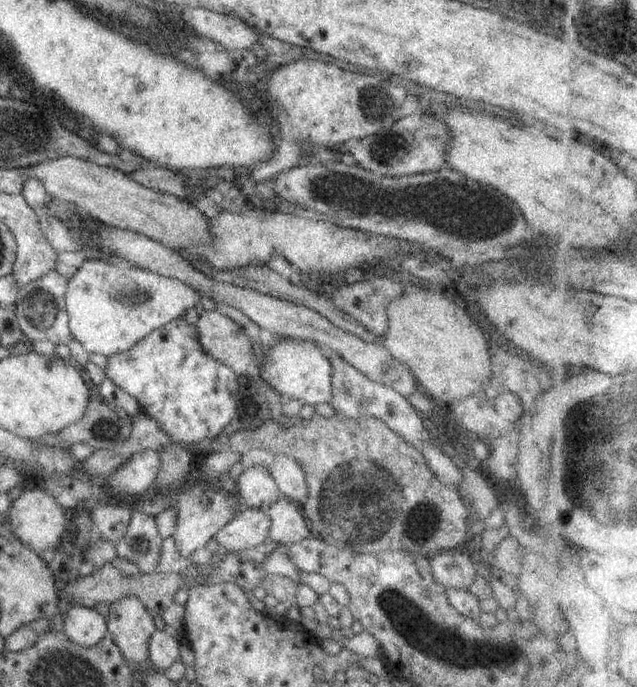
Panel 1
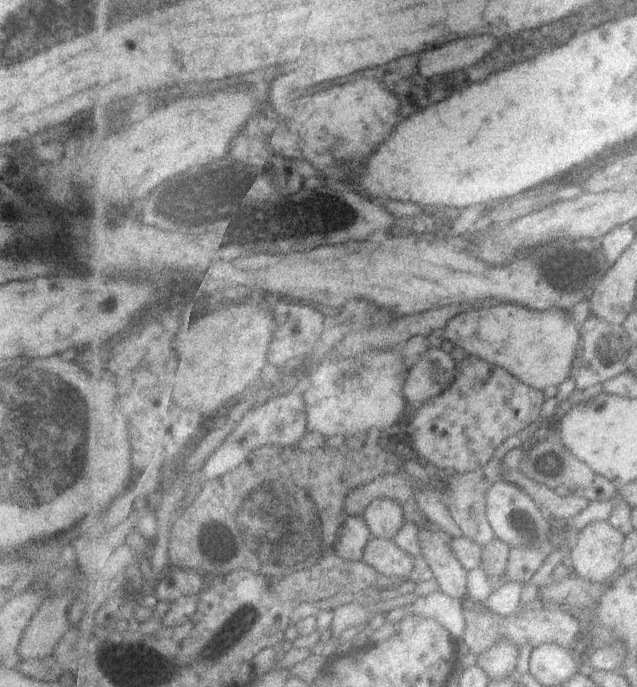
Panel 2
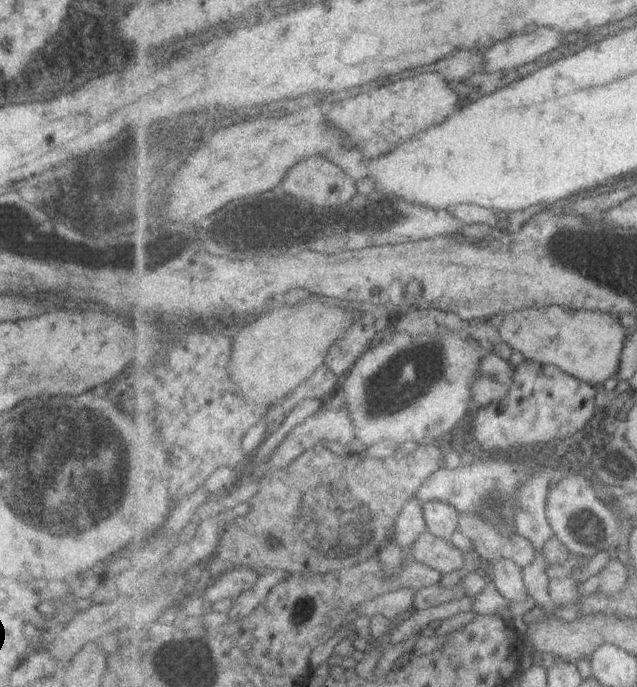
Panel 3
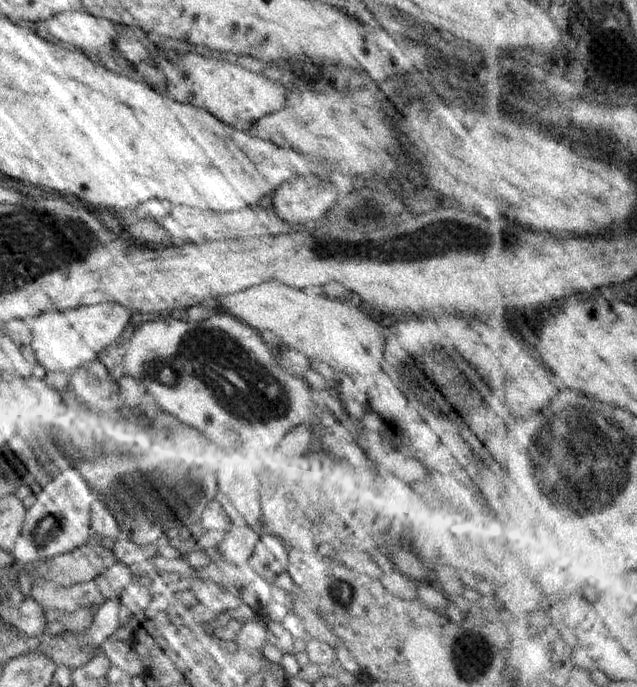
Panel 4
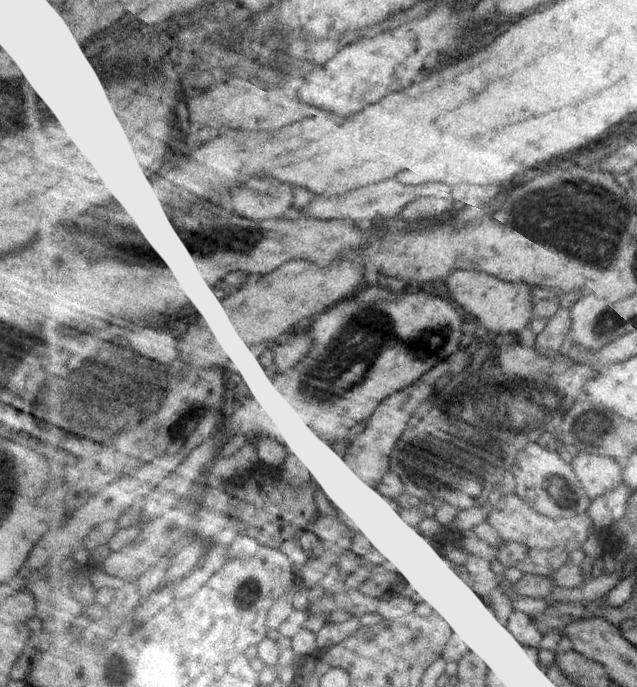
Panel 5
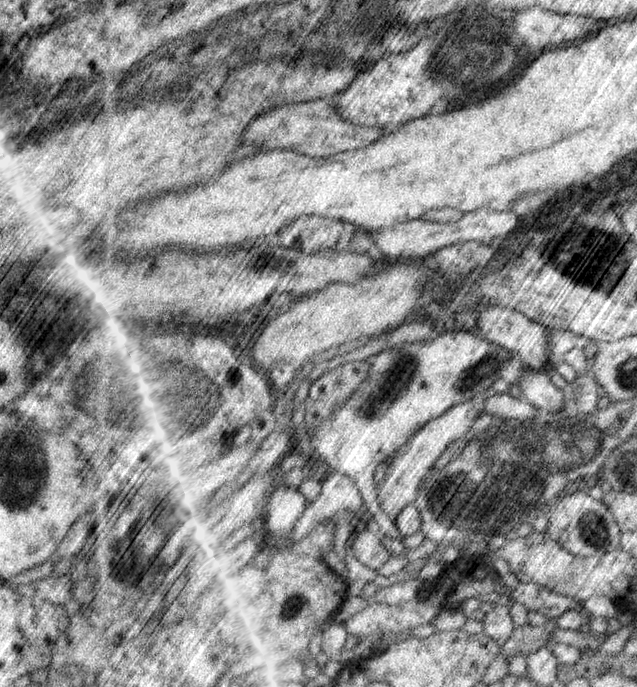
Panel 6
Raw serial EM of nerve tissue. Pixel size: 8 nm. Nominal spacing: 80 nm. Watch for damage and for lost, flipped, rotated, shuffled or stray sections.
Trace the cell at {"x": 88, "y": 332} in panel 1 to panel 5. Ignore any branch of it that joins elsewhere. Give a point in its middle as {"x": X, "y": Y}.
{"x": 499, "y": 308}

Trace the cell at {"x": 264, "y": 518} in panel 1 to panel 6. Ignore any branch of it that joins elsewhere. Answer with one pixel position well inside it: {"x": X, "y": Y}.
{"x": 366, "y": 548}

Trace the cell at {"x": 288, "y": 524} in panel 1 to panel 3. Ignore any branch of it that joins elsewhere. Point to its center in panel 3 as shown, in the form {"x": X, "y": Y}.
{"x": 410, "y": 525}

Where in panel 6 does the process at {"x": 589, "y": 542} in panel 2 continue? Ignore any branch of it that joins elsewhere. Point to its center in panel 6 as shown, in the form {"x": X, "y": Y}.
{"x": 632, "y": 512}

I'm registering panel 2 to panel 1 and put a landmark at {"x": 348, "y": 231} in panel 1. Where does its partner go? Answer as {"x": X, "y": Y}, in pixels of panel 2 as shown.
{"x": 302, "y": 255}

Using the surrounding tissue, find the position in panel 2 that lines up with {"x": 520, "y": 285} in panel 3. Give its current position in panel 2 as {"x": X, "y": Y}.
{"x": 467, "y": 287}

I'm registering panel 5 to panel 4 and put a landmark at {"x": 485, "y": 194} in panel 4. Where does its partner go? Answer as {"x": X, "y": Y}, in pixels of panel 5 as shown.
{"x": 51, "y": 212}

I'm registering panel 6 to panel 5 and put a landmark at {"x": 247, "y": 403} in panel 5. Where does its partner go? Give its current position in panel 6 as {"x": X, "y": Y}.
{"x": 295, "y": 418}

